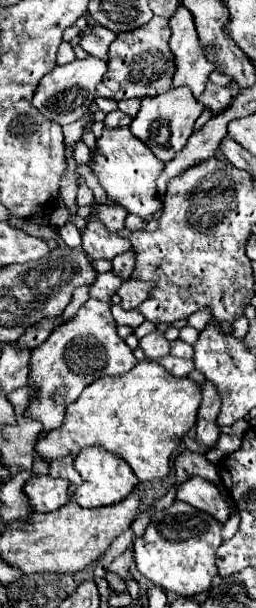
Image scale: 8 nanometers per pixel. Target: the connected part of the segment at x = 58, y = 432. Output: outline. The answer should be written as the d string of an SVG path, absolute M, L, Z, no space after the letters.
M141 361L141 363L137 363L137 365L135 365L127 375L119 375L119 377L99 377L99 379L95 379L91 385L87 385L87 389L81 393L81 397L79 397L75 403L71 403L71 405L67 407L67 413L65 413L65 421L63 421L63 425L57 427L57 429L53 429L51 433L47 433L45 437L41 437L41 439L35 443L35 453L37 453L39 459L53 461L53 459L61 459L61 457L67 457L67 455L77 457L79 451L85 449L85 447L103 447L105 451L115 451L123 461L127 461L129 467L133 469L133 473L137 475L139 481L161 479L161 477L165 477L165 475L169 473L169 459L171 459L171 453L179 447L179 437L195 425L195 413L197 413L197 409L199 409L199 401L201 401L201 387L199 387L199 385L191 383L187 377L185 377L185 379L171 377L171 375L169 375L169 373L167 373L159 363L153 363L153 361Z

